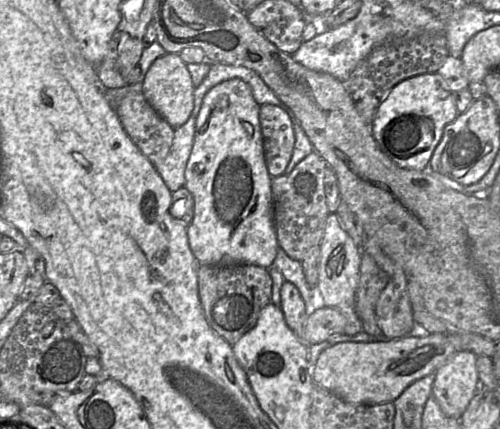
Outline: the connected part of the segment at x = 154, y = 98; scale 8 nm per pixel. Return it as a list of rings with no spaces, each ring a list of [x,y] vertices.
[[[167,53],[156,59],[146,73],[142,92],[156,112],[174,129],[187,122],[194,108],[194,90],[186,63],[179,54]]]

